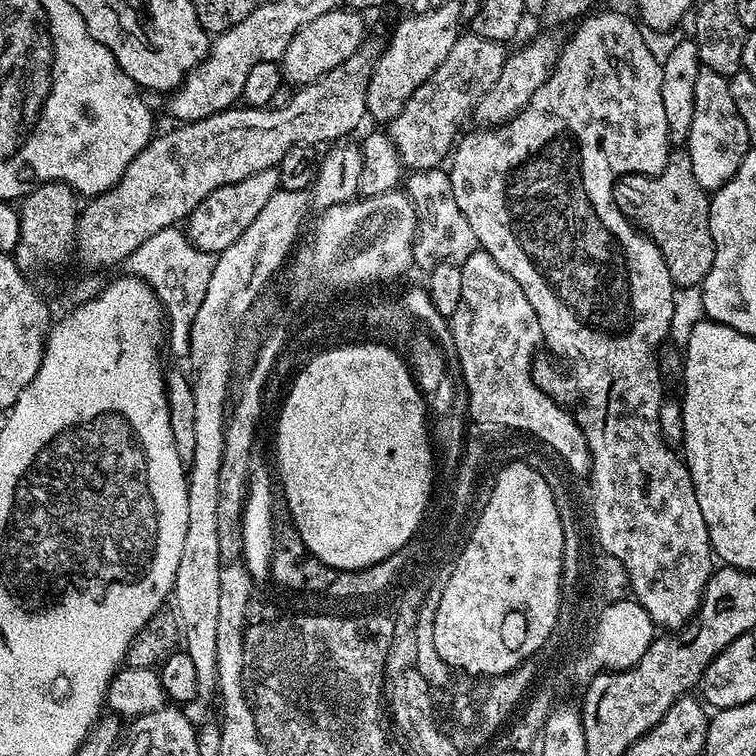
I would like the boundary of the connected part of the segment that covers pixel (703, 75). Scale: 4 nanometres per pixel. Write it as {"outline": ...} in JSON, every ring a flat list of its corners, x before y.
{"outline":[[701,67,698,82,694,82,694,106,694,126,690,126,686,150,690,154,690,162,694,162,698,186,715,190,736,173,750,150,746,122,742,122,738,106,734,106,729,77,706,67]]}

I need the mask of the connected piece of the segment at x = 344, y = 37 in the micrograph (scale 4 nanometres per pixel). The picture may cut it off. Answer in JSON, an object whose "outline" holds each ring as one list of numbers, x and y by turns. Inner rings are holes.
{"outline":[[333,10,322,14,322,18,314,18,286,46,283,56,278,63,282,69,282,76,289,85,303,86,321,80,334,66,346,62,355,52,361,51,364,40,364,24,360,21,361,13,356,10]]}

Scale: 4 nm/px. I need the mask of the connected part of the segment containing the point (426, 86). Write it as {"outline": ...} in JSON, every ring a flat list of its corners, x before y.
{"outline":[[471,34,461,35,454,42,450,54,442,58,432,77,422,82,422,86,418,86,414,94,410,94,402,110,386,128,405,169,425,172,427,168,441,167,449,159,462,132,460,123,475,113,486,90,490,90,490,86,498,82,498,74,502,74,506,59,504,50,504,44,493,40]]}

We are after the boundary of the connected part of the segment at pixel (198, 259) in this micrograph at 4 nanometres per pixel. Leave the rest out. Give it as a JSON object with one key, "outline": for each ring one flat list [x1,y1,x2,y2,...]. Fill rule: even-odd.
{"outline":[[179,227,157,232,125,260,125,271,146,281,160,300,167,318,168,347,178,358,189,357,193,322,205,298,215,265,215,255,194,247]]}

